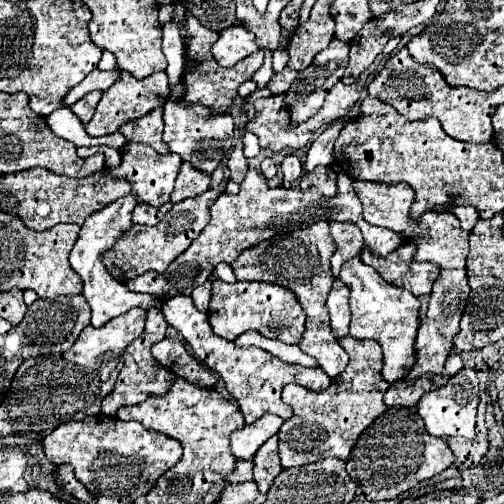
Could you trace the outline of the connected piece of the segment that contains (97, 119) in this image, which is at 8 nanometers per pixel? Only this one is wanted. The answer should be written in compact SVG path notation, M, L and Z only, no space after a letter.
M121 71L121 77L101 95L101 101L97 103L93 119L85 125L85 131L93 137L115 133L121 127L121 123L137 119L155 107L163 107L167 97L169 97L169 89L167 89L167 73L165 71L157 71L143 79L135 79L127 71Z

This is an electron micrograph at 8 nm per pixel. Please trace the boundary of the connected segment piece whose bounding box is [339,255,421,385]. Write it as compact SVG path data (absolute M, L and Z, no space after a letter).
M361 255L347 259L341 267L339 279L351 287L351 335L357 339L375 339L383 349L383 379L393 385L403 379L417 361L415 335L419 327L419 299L409 291L385 283L377 271L361 261Z

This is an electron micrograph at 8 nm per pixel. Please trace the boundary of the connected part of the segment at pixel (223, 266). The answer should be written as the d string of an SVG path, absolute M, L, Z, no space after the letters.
M219 263L219 265L215 267L215 275L213 275L213 277L223 279L225 283L235 283L235 281L237 281L237 277L235 277L235 273L233 273L231 269L233 269L233 267L231 267L231 265L227 265L227 263Z

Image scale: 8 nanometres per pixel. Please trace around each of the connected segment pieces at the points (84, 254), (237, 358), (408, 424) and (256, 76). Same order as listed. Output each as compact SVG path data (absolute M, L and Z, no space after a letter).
M133 193L125 195L125 197L119 197L115 199L113 203L109 203L107 207L95 211L93 215L89 215L89 219L83 223L81 227L81 233L79 233L79 239L75 243L75 247L71 249L71 255L69 255L69 263L71 267L81 275L83 279L83 295L93 311L93 317L91 317L91 325L93 327L101 327L105 325L109 319L113 317L119 317L123 313L127 313L129 309L133 307L141 307L141 309L151 309L151 307L161 307L161 301L153 295L145 295L145 293L135 293L135 291L129 291L121 281L113 279L109 275L109 271L105 269L101 257L103 253L113 247L115 239L127 231L131 227L131 213L137 205L137 197Z
M175 295L173 299L167 299L161 311L167 323L183 335L185 343L193 349L195 357L209 371L217 373L225 381L225 387L235 397L239 409L245 415L247 425L251 425L265 413L279 415L281 419L289 419L293 415L293 409L285 405L281 399L281 391L287 383L297 383L309 391L325 391L331 383L329 375L321 367L299 367L291 363L281 363L281 359L271 355L269 351L263 351L259 347L235 347L231 341L215 335L209 325L207 313L197 311L197 307L193 305L193 299L187 295Z
M391 407L379 415L357 439L347 459L347 473L371 501L395 499L417 483L435 477L455 461L445 439L425 431L421 415L415 407Z
M263 49L265 51L265 59L263 59L263 65L259 67L257 73L253 73L253 81L259 83L259 87L265 87L265 83L269 83L269 79L273 77L273 69L271 69L271 51Z

